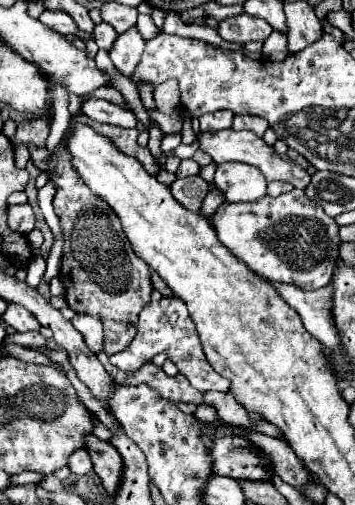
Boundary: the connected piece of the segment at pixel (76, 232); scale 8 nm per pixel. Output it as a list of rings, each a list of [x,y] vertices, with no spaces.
[[[63,143],[53,155],[49,155],[43,147],[33,145],[29,147],[29,151],[35,167],[49,171],[57,185],[53,207],[61,221],[65,239],[59,277],[67,293],[67,305],[75,313],[87,313],[101,319],[105,331],[103,353],[113,355],[117,351],[123,351],[135,337],[139,311],[151,301],[151,269],[133,253],[113,209],[105,201],[95,197],[91,189],[79,179],[77,171],[69,163],[71,155],[63,147]]]

